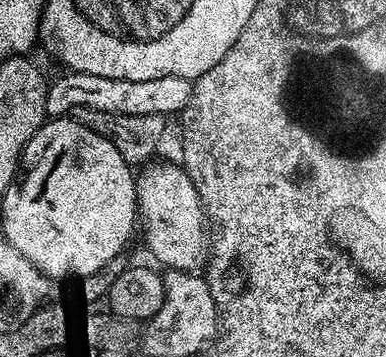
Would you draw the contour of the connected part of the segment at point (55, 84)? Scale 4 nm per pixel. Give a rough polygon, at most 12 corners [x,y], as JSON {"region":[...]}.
{"region":[[69,71],[49,83],[45,114],[180,116],[193,83]]}

